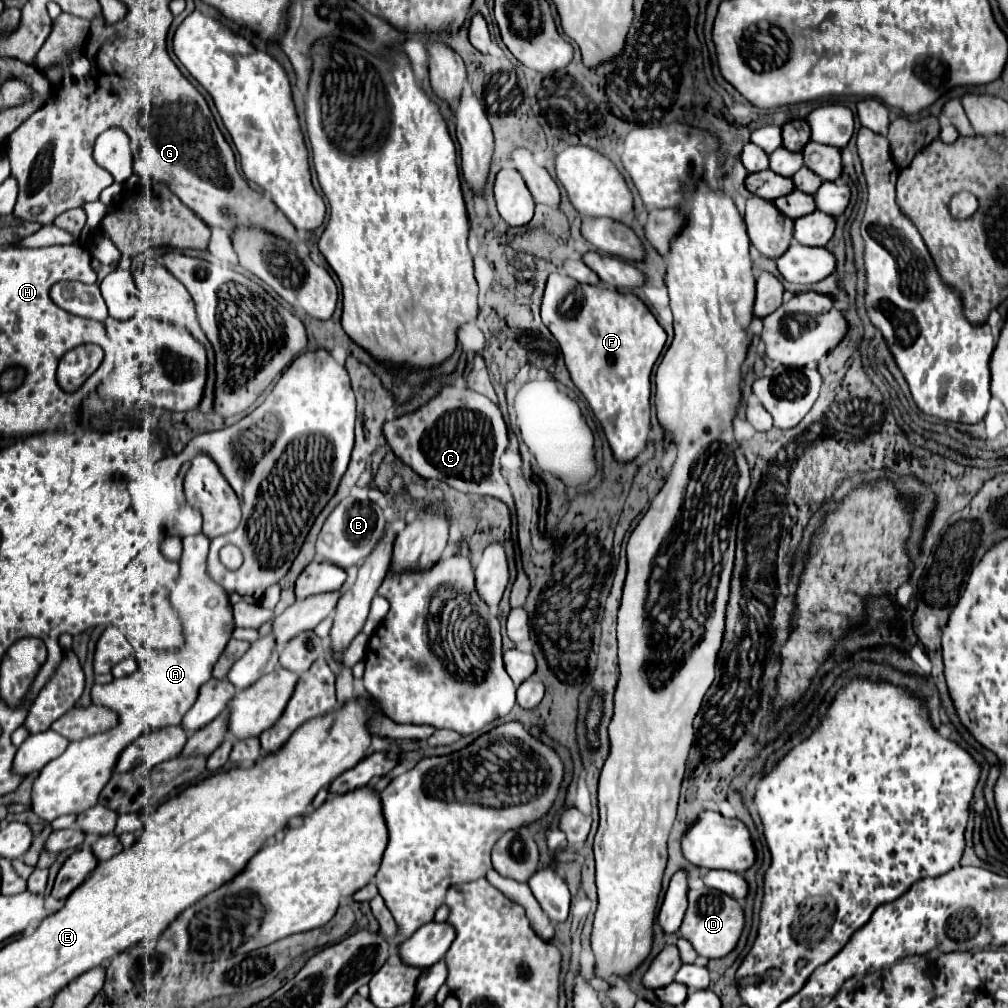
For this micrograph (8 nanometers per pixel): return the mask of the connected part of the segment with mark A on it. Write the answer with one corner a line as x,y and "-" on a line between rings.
194,535
184,537
182,543
184,553
178,563
180,573
168,599
180,617
184,645
176,651
140,651
142,655
138,655
138,671
134,675
92,687
92,703
114,711
118,715
118,723
104,733
72,741
60,757
40,771
32,789
32,809
38,817
54,821
60,815
78,815
94,807
100,791
112,777
112,769
120,753
148,731
180,725
186,711
194,705
200,685
212,677
212,667
234,631
232,605
226,591
212,581
206,571
210,539
206,535

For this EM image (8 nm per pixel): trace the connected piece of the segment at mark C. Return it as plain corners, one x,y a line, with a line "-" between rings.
446,387
442,395
406,417
406,429
396,431
396,419
382,425
386,443
408,467
426,479
440,479
462,493
492,495
514,507
510,487
500,475
500,455
508,447
508,427
496,403
484,395

